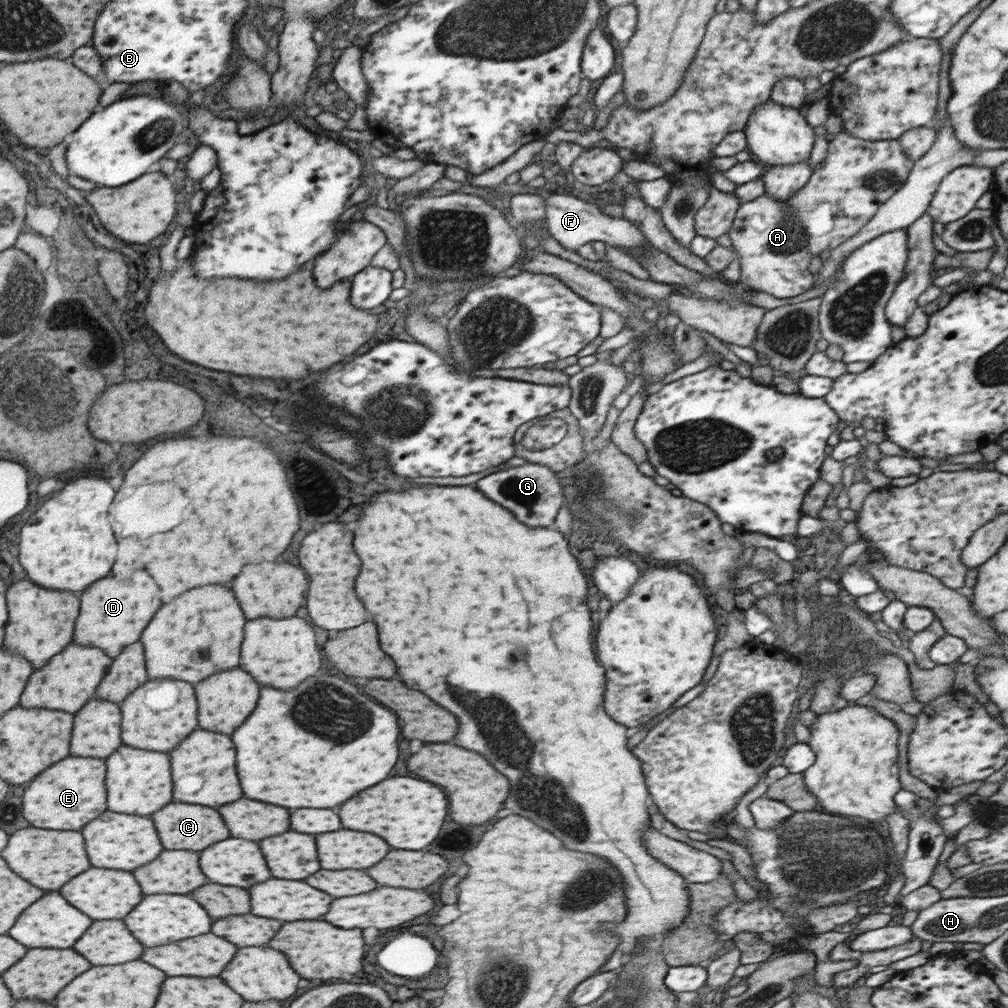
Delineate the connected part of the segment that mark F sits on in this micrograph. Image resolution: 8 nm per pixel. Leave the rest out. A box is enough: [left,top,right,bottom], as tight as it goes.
[544,193,650,253]

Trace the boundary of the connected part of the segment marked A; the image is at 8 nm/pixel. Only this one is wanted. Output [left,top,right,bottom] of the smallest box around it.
[727,133,914,298]

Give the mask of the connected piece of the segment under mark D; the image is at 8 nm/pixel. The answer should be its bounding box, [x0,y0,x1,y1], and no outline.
[74,570,162,659]

